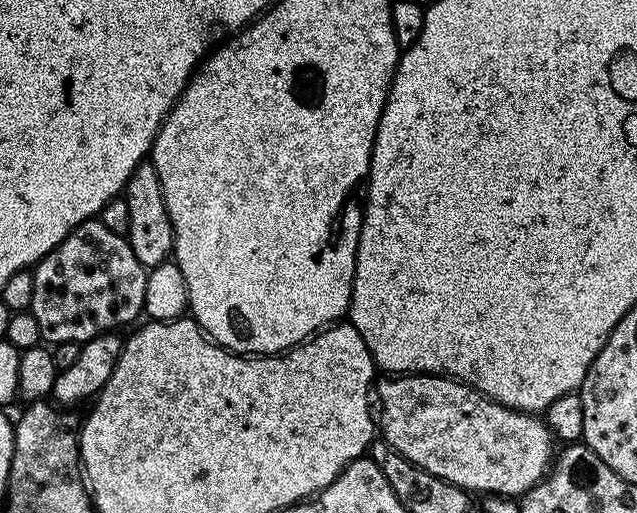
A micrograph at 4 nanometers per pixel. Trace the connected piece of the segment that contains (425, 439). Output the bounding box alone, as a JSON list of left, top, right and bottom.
[379,372,555,496]

